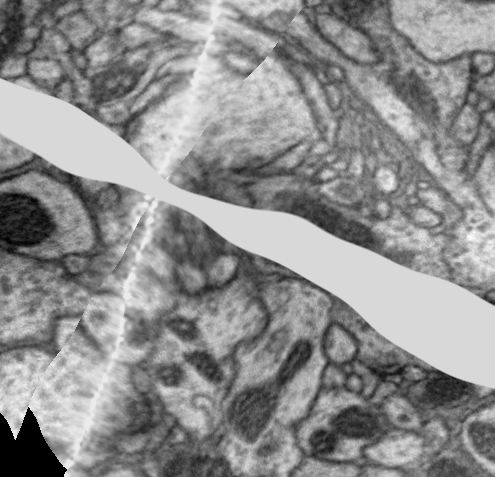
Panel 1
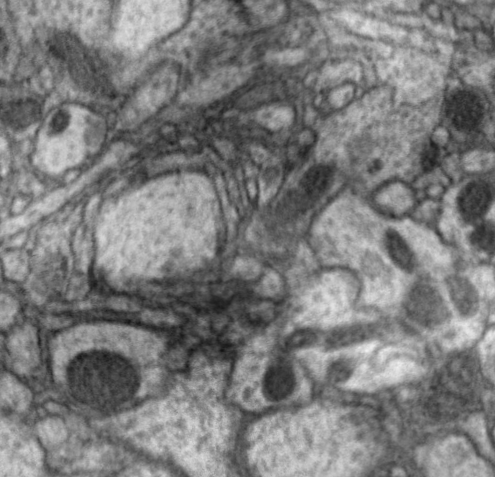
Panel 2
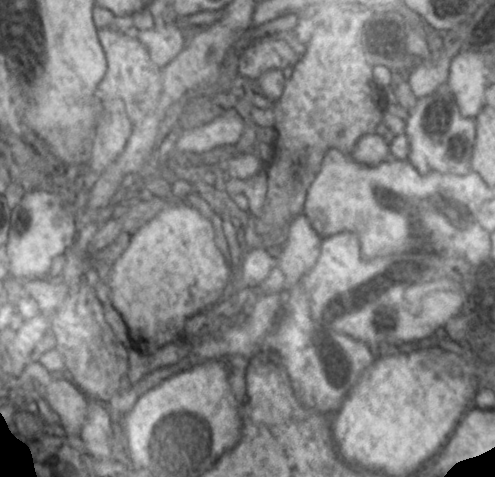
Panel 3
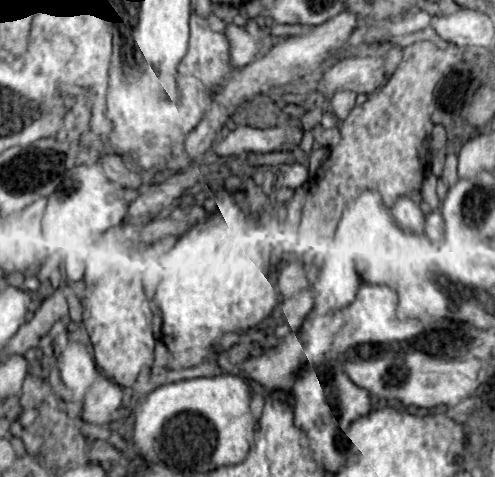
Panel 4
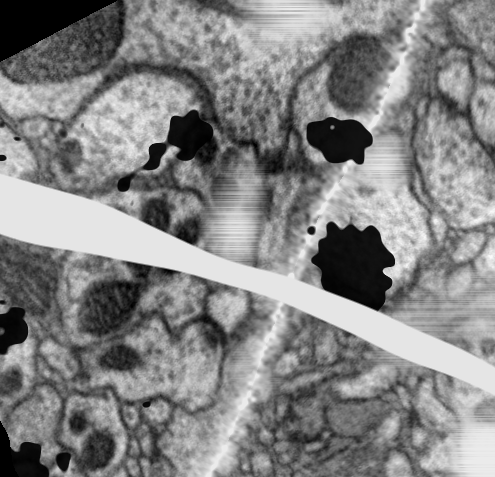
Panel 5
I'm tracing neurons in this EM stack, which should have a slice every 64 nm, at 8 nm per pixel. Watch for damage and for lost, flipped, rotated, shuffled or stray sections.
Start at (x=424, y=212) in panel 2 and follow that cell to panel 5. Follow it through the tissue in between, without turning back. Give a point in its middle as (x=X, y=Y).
(x=129, y=413)

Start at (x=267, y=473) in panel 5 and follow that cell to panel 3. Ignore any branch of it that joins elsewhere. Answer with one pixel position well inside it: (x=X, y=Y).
(x=272, y=83)

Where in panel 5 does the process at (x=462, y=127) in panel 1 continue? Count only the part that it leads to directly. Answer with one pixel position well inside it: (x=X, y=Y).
(x=398, y=470)

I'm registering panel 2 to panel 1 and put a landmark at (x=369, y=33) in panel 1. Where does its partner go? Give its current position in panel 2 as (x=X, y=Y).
(x=140, y=80)

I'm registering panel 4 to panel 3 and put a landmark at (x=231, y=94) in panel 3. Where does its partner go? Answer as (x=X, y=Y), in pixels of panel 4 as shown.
(x=302, y=106)

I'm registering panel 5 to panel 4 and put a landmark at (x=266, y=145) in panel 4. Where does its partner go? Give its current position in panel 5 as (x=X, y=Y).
(x=332, y=385)

